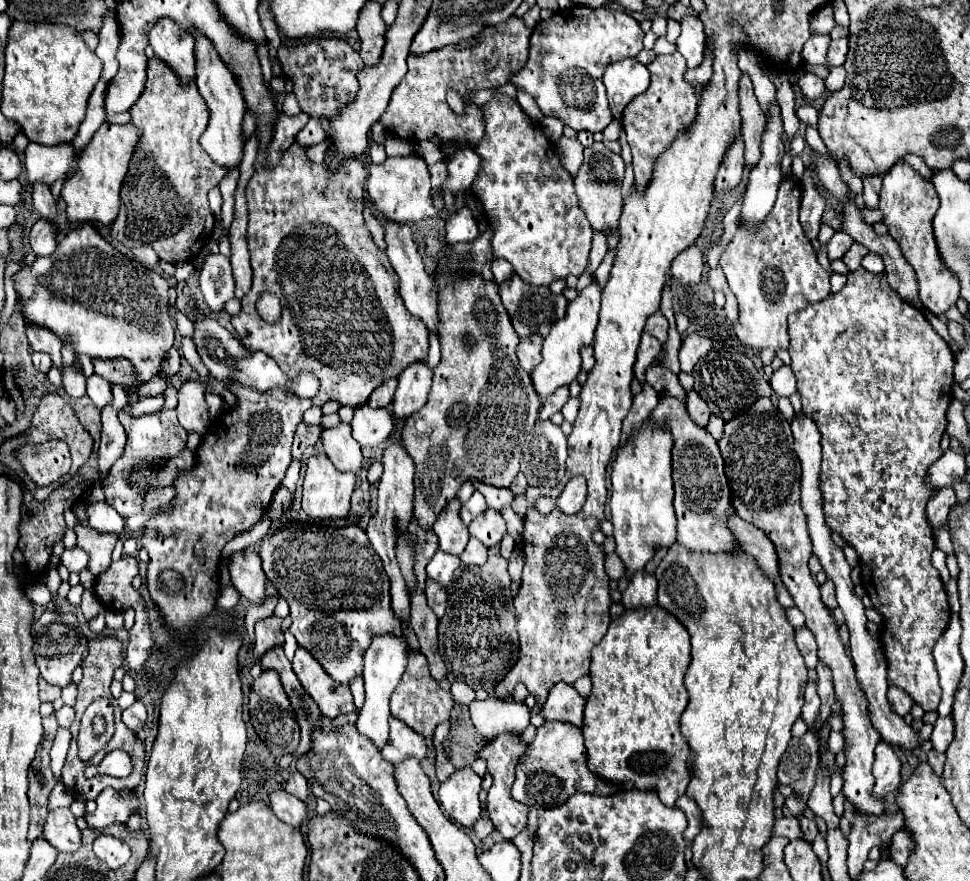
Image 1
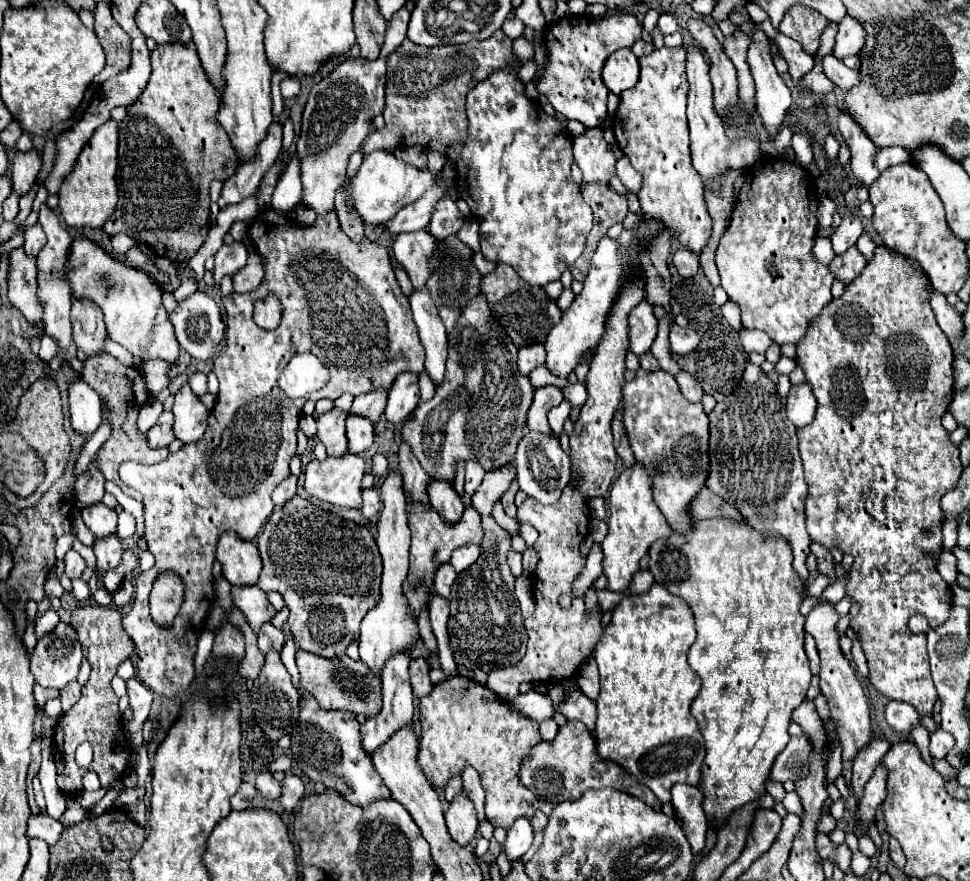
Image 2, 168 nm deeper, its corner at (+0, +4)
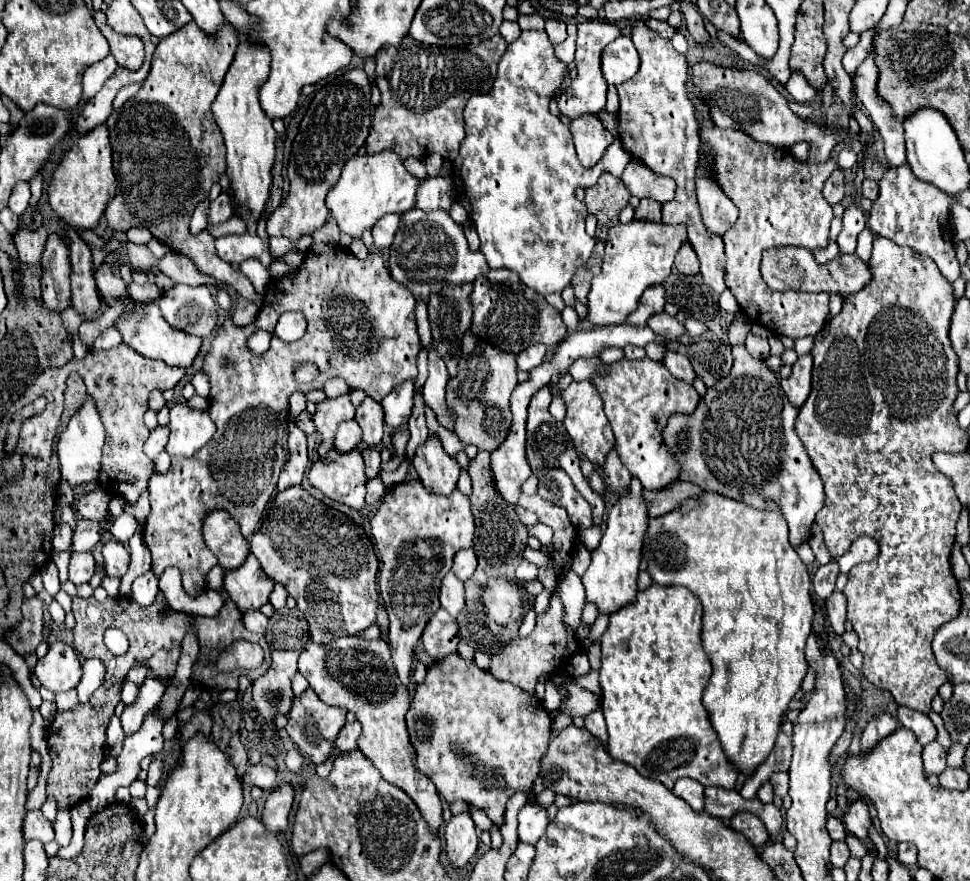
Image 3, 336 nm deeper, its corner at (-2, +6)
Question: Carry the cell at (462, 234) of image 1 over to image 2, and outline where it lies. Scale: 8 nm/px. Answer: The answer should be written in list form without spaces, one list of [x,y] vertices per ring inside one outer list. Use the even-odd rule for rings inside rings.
[[[441,198],[431,216],[429,230],[435,238],[447,238],[447,236],[457,234],[459,228],[463,226],[463,222],[465,220],[463,220],[459,208],[455,206],[455,202],[451,198]]]

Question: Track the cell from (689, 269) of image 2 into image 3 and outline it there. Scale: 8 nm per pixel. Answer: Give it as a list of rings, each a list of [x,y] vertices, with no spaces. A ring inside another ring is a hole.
[[[685,242],[679,252],[677,252],[677,258],[675,258],[675,268],[685,274],[685,276],[695,276],[699,274],[699,260],[697,260],[697,254],[693,252],[691,244]]]

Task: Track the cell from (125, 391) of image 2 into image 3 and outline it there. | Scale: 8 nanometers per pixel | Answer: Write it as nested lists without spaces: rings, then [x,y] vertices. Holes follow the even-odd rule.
[[[119,346],[111,350],[91,350],[83,360],[71,360],[75,364],[73,372],[79,372],[87,392],[95,398],[99,406],[101,420],[107,430],[103,446],[103,464],[99,474],[99,484],[115,494],[121,494],[131,506],[147,490],[147,478],[153,474],[155,462],[143,452],[143,444],[149,437],[149,430],[143,422],[143,414],[149,410],[149,394],[165,386],[177,386],[185,376],[185,368],[169,366],[161,360],[149,360],[129,346]]]

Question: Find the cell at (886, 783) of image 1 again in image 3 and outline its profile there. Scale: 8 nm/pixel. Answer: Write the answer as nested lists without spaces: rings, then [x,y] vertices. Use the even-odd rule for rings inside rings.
[[[859,798],[859,800],[855,800],[851,806],[849,806],[849,810],[847,810],[847,814],[843,816],[843,822],[845,822],[845,826],[847,826],[847,830],[853,834],[853,836],[857,836],[859,840],[865,840],[867,838],[867,832],[869,832],[869,828],[871,828],[871,814],[869,814],[869,806],[867,806],[867,798]]]

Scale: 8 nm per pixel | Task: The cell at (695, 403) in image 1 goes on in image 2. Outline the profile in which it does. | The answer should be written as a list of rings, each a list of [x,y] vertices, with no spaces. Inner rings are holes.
[[[679,370],[679,372],[675,374],[675,380],[677,380],[677,384],[679,384],[683,396],[685,396],[689,402],[699,402],[699,400],[701,400],[703,388],[701,388],[701,384],[699,384],[689,372]]]

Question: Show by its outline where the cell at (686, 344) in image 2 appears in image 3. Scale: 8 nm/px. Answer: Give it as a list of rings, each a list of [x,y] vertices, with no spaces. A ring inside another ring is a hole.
[[[665,312],[655,314],[655,316],[649,320],[649,328],[651,328],[657,336],[661,336],[661,338],[665,338],[665,340],[669,340],[669,342],[677,342],[677,340],[687,332],[685,326],[677,322],[677,318],[673,318],[673,316],[665,314]]]

